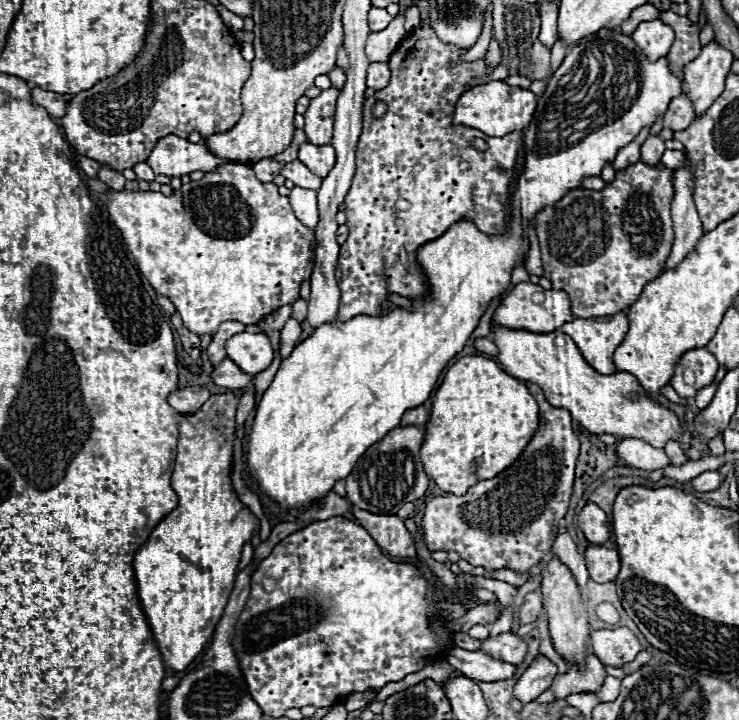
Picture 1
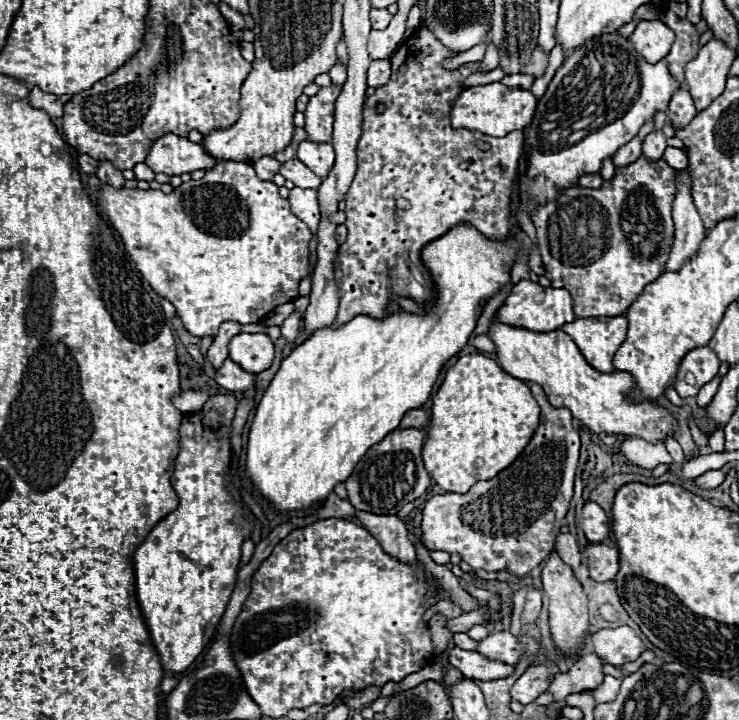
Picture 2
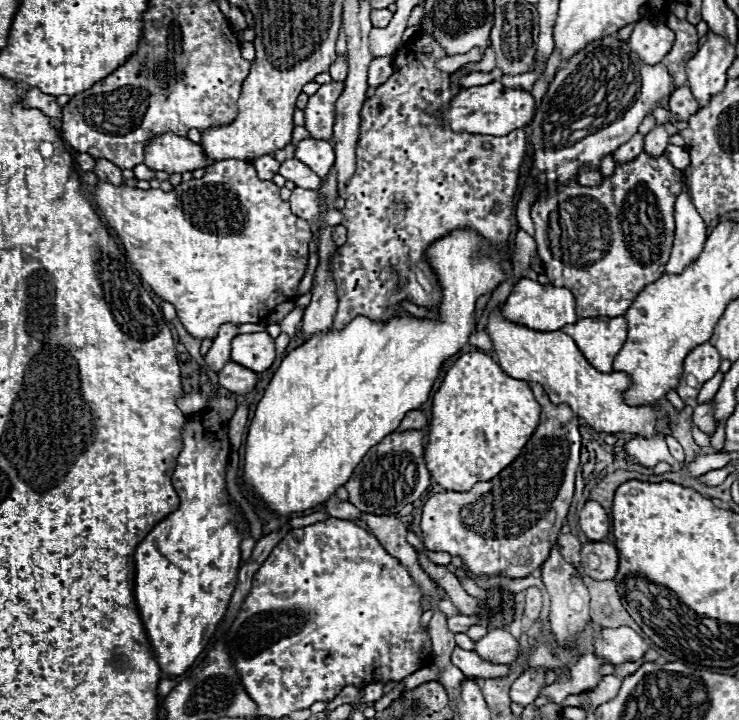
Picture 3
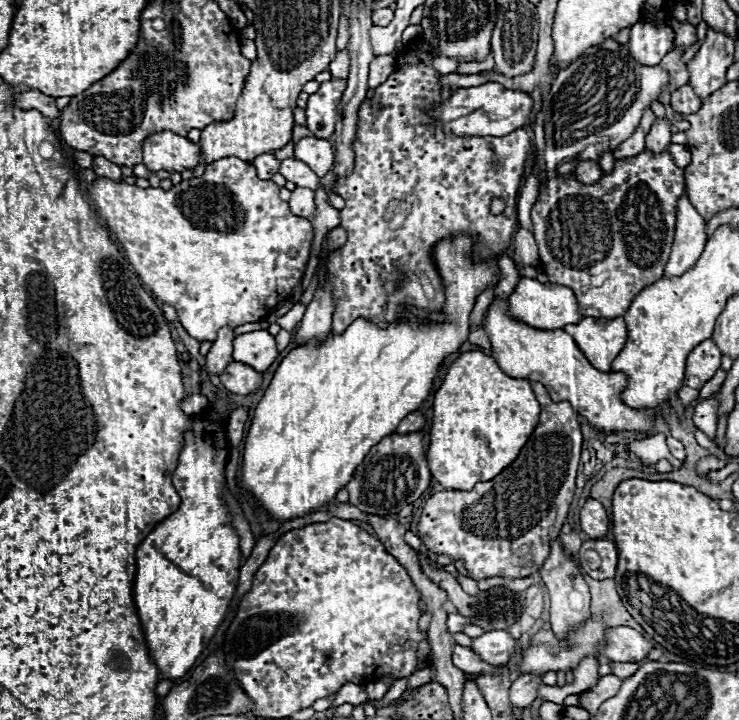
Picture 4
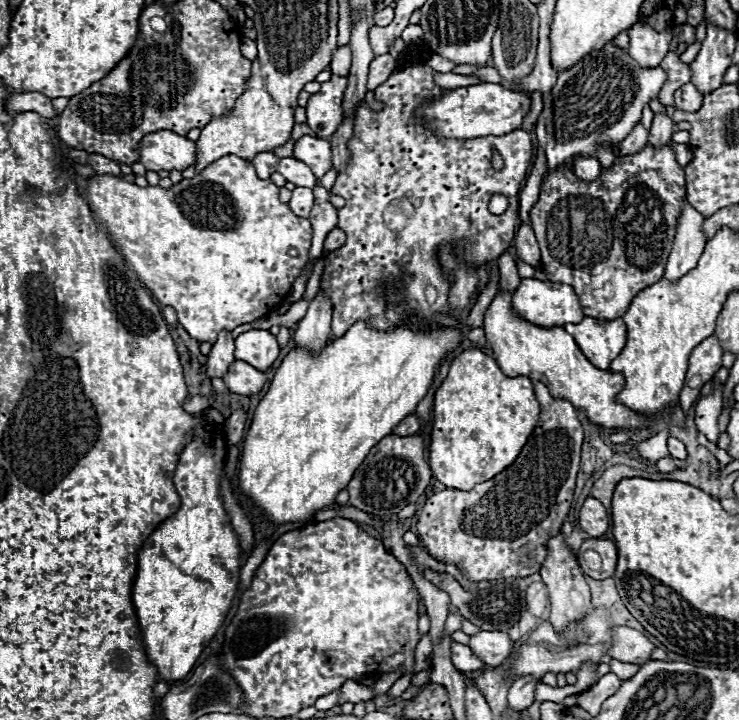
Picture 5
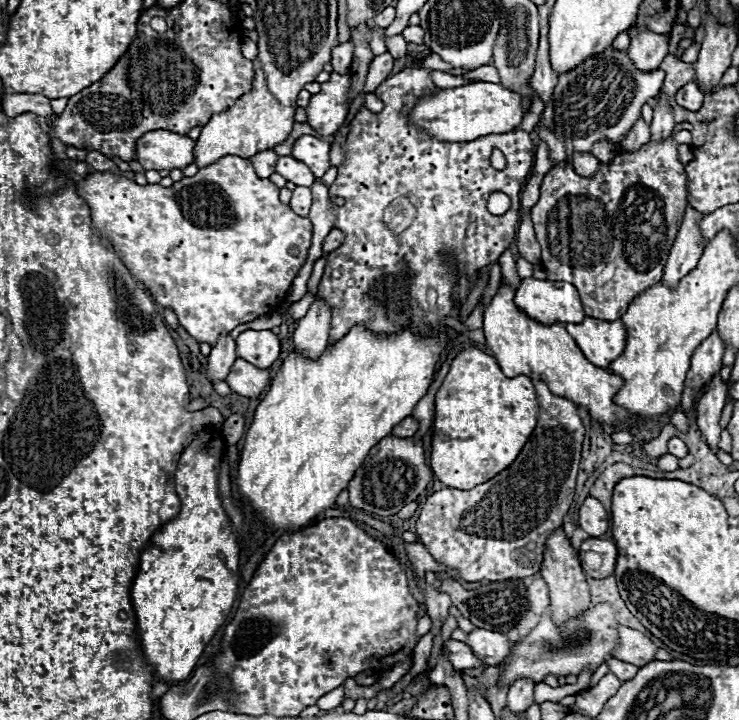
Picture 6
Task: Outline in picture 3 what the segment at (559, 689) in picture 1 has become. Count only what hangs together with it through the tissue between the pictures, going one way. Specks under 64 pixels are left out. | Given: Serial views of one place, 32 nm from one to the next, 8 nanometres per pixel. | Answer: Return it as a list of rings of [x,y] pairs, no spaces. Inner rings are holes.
[[[584,654],[580,656],[580,660],[570,668],[568,676],[562,674],[562,676],[556,676],[556,682],[546,686],[542,690],[544,696],[550,696],[552,702],[560,704],[564,702],[566,696],[570,694],[582,694],[584,690],[592,690],[598,686],[598,682],[602,680],[602,674],[600,674],[600,666],[602,666],[602,660],[594,654]]]

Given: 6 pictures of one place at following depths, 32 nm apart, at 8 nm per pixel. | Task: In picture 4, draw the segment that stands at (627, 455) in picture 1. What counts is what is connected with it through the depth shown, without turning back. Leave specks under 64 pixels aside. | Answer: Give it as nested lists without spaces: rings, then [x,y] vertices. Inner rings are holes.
[[[658,432],[650,438],[644,438],[644,440],[634,440],[628,444],[628,452],[636,454],[640,458],[642,464],[646,466],[654,466],[656,462],[660,460],[668,460],[672,466],[674,466],[674,458],[672,454],[668,452],[668,446],[666,446],[666,434]]]

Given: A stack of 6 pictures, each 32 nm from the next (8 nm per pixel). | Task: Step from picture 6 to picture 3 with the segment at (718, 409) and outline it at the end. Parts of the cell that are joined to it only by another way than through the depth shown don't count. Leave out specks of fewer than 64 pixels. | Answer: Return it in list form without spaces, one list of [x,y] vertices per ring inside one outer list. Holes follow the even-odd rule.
[[[708,402],[708,404],[698,404],[696,408],[694,408],[694,424],[702,430],[702,432],[706,432],[708,436],[712,436],[714,434],[714,428],[716,428],[716,422],[712,420],[712,402]]]

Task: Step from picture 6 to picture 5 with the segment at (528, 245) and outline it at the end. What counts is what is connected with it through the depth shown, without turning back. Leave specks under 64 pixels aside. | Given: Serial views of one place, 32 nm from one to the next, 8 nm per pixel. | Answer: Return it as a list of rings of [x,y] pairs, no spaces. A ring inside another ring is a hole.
[[[524,224],[518,228],[514,238],[514,248],[516,248],[516,262],[526,262],[530,266],[540,264],[540,248],[530,226]]]

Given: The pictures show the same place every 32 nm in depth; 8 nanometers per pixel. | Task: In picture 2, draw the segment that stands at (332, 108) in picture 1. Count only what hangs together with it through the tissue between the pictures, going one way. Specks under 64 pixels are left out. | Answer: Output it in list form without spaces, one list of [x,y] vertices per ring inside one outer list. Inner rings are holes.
[[[328,86],[320,88],[316,96],[310,98],[308,108],[304,112],[306,116],[306,126],[304,130],[308,132],[308,140],[316,144],[324,144],[332,140],[332,124],[334,124],[334,104],[340,94],[342,86]]]

